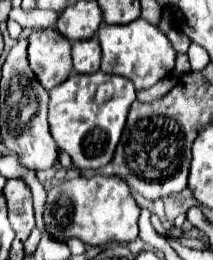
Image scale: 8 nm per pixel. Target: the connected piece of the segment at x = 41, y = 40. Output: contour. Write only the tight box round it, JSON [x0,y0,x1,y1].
[27,29,71,91]

